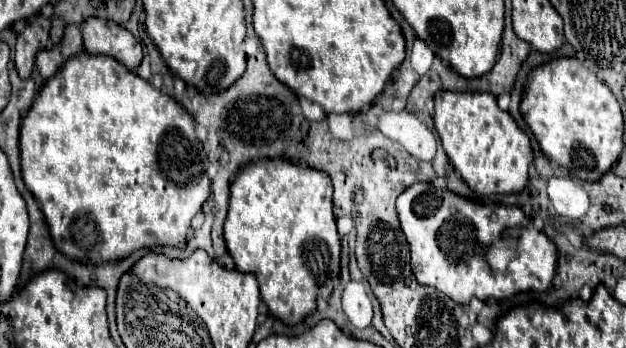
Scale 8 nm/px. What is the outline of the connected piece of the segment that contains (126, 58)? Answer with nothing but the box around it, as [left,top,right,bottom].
[82,17,144,71]

